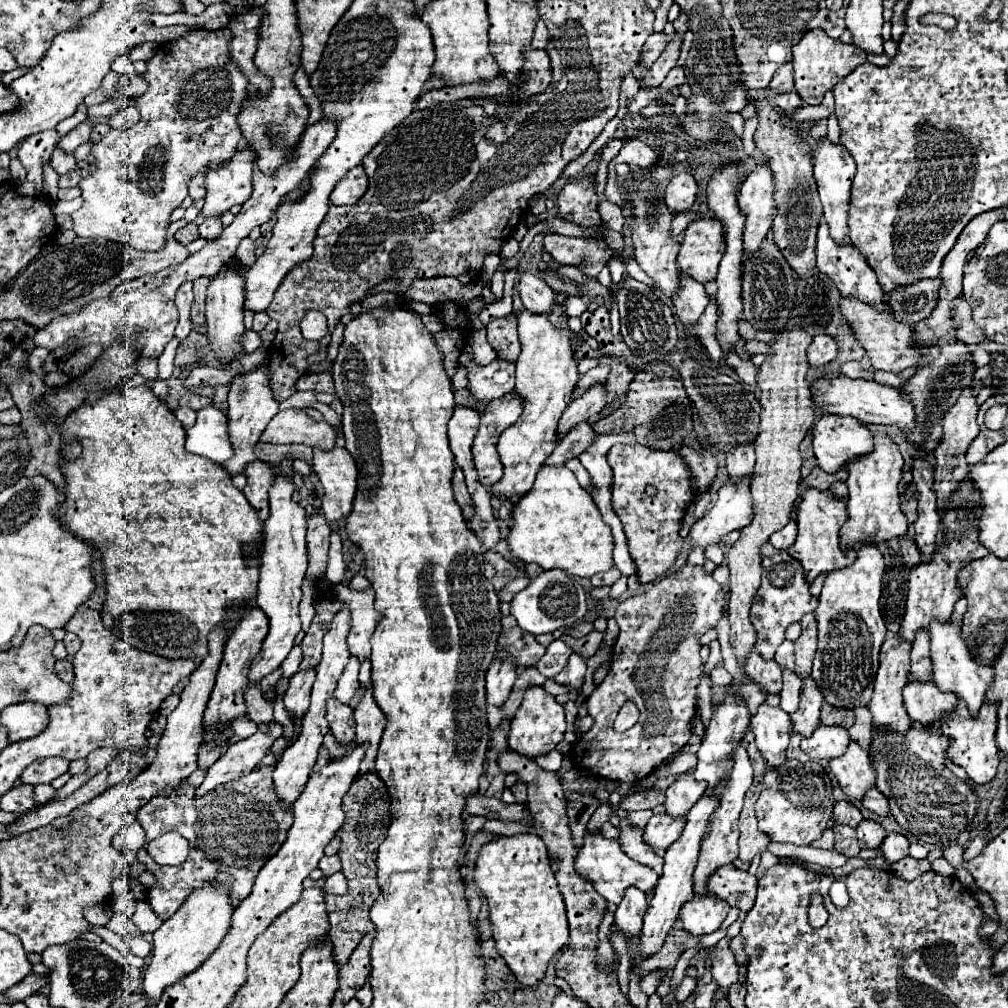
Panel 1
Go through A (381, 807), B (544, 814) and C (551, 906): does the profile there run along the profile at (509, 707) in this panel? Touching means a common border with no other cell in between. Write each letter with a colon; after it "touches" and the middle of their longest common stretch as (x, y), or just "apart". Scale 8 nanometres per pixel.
A: apart
B: apart
C: apart

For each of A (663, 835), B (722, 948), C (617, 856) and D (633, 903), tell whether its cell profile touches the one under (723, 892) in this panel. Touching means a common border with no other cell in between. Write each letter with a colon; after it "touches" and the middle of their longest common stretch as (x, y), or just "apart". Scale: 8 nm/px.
A: apart
B: apart
C: apart
D: apart

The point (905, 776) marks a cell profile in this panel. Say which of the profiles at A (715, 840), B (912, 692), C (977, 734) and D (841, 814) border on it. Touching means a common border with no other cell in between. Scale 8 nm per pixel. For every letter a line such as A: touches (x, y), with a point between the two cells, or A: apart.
A: apart
B: touches (922, 725)
C: touches (946, 740)
D: apart

